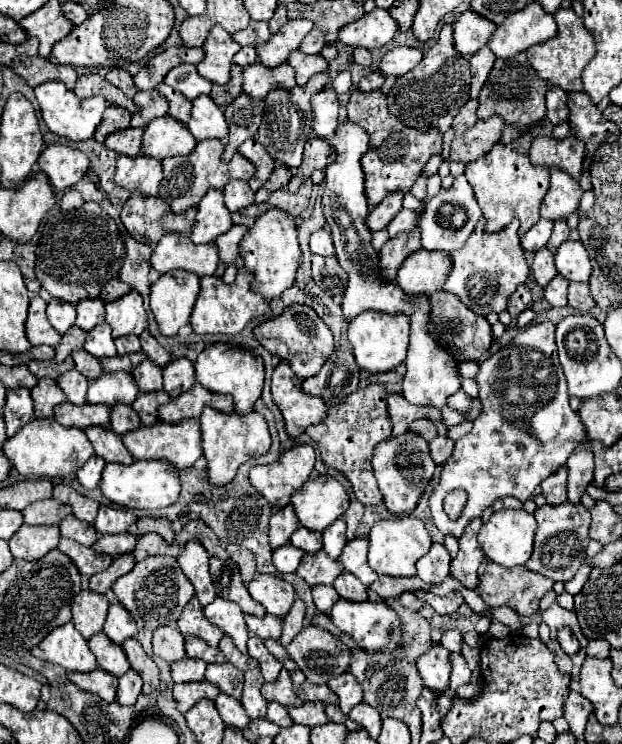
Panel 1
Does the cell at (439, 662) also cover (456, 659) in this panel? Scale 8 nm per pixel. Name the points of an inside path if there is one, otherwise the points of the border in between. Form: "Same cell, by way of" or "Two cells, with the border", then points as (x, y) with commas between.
Two cells, with the border (447, 692), (450, 686), (450, 653)

